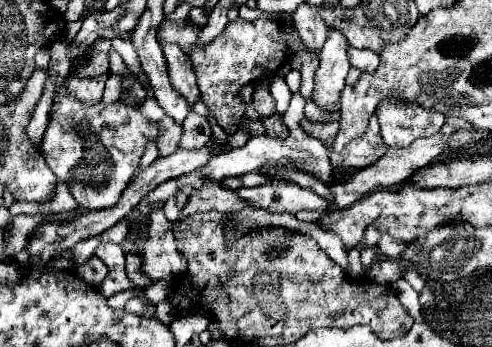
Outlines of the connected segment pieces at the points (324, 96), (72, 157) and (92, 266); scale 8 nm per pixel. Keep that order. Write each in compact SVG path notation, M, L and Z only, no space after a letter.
M339 28L329 30L329 36L319 52L319 68L315 74L315 104L321 110L327 110L329 104L335 104L345 86L345 78L351 68L347 46L349 42Z
M91 50L83 64L73 66L67 78L55 82L53 108L47 130L41 140L41 152L47 166L61 182L67 184L77 204L87 210L101 210L117 204L119 196L139 170L139 160L145 152L147 142L157 142L159 136L159 122L147 120L141 114L139 106L125 104L123 100L117 100L113 104L105 104L103 100L99 100L97 104L87 106L75 100L75 96L71 96L71 92L67 90L67 82L71 76L95 78L107 74L107 54Z
M93 256L87 264L83 264L83 266L77 268L77 276L79 276L81 280L93 284L93 286L99 286L99 284L105 280L107 272L109 272L109 268L107 268L97 256Z

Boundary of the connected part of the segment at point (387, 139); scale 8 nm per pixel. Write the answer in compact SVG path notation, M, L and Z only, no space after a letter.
M395 96L381 100L377 108L383 142L391 148L407 148L413 140L435 134L445 116L441 112L423 108L415 102L405 102Z

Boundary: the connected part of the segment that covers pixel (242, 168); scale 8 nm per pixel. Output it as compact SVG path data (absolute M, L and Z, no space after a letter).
M293 94L288 110L283 116L283 121L287 124L287 128L289 128L289 136L287 136L285 140L275 140L275 138L270 140L270 137L267 135L251 136L249 142L247 142L243 148L233 148L233 150L229 150L229 152L225 152L225 154L221 154L221 156L215 156L205 168L195 170L195 172L191 172L191 174L187 174L187 176L169 180L169 182L161 184L159 188L151 190L151 192L135 206L135 212L139 212L141 216L147 216L147 214L151 212L151 206L153 206L155 202L167 202L169 198L177 196L177 192L183 192L183 194L191 196L191 194L197 192L207 180L211 180L211 182L223 182L223 180L229 178L229 176L243 176L243 174L247 174L247 172L259 170L259 168L261 168L263 164L267 164L267 162L277 162L277 160L289 160L289 162L297 164L301 170L311 172L313 176L319 176L319 178L321 178L321 174L317 174L319 170L321 170L321 172L327 170L327 174L329 174L333 168L331 168L331 162L329 162L329 156L327 156L325 146L323 146L317 138L313 138L313 136L309 136L307 132L303 132L303 128L301 128L301 124L299 124L299 122L303 120L303 108L305 108L305 100L303 100L299 94Z

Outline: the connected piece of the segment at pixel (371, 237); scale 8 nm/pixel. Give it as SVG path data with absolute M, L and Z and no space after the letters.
M369 225L363 234L362 241L360 242L359 251L363 246L375 246L378 244L379 240L388 234L388 232L381 232L376 227Z

